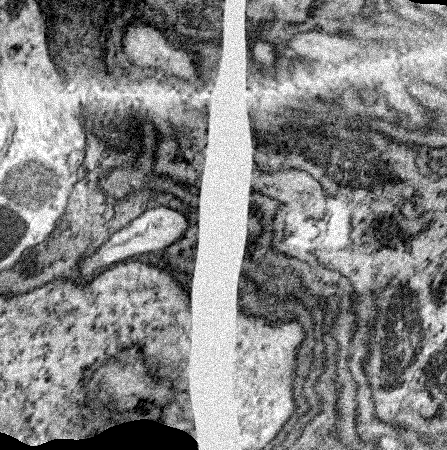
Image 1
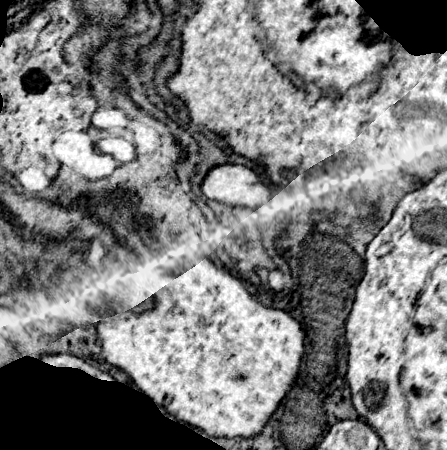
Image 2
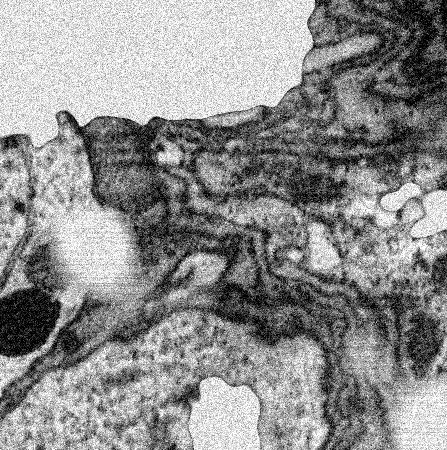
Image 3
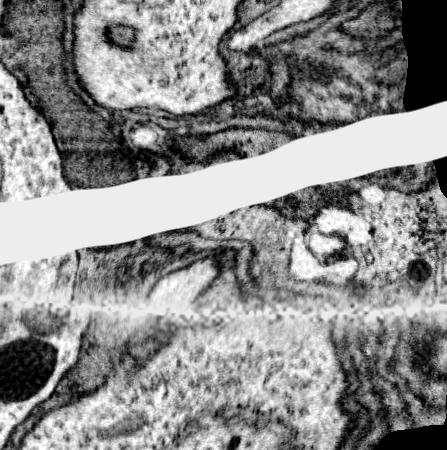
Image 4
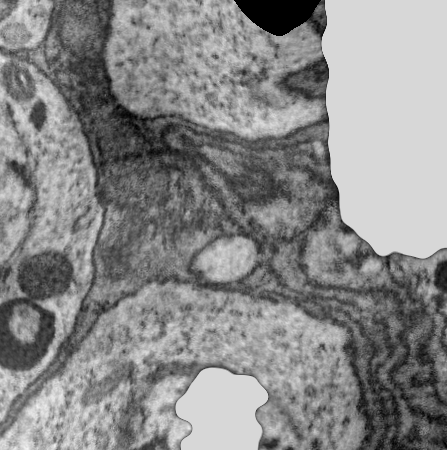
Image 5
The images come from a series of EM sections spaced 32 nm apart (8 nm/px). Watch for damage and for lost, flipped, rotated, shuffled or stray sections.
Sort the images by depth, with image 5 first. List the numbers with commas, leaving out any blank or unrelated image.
5, 2, 4, 3, 1

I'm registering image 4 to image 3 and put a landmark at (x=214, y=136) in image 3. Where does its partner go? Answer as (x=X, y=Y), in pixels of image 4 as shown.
(x=182, y=118)

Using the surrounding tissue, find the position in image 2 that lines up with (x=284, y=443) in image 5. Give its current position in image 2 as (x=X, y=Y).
(x=269, y=7)

